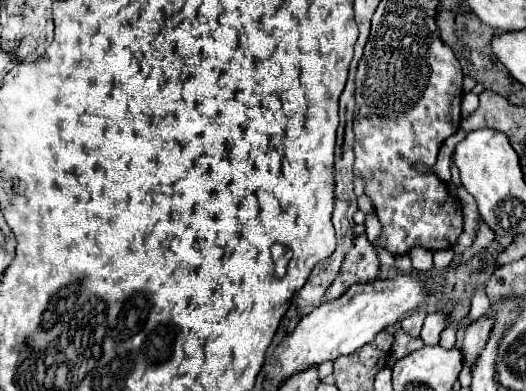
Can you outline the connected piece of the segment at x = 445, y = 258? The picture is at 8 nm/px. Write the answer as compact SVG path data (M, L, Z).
M436 250L434 252L434 268L446 268L452 264L452 260L454 260L452 250Z

